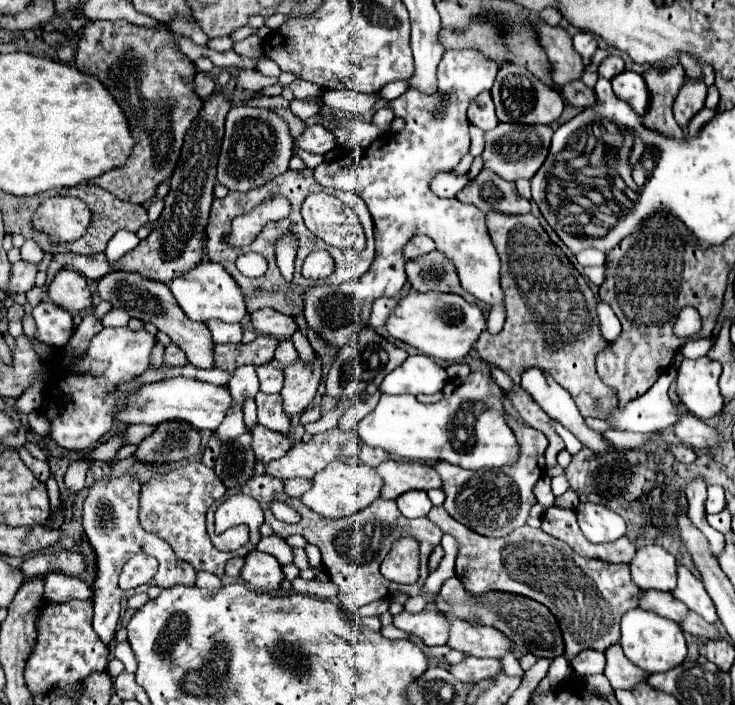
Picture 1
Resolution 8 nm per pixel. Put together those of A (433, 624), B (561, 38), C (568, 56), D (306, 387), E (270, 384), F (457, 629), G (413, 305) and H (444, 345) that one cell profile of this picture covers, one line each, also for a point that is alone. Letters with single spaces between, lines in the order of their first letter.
A
B C
D
E
F
G H

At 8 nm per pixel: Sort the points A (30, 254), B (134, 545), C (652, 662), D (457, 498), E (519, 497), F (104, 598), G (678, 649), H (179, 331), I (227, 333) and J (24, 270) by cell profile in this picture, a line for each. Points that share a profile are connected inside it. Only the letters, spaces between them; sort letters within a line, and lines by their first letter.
A
B F
C G
D E
H
I
J

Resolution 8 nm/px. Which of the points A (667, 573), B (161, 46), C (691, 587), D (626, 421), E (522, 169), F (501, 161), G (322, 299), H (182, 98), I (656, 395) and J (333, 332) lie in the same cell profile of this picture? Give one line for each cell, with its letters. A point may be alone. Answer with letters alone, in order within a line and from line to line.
A
B H
C
D I
E F
G J

